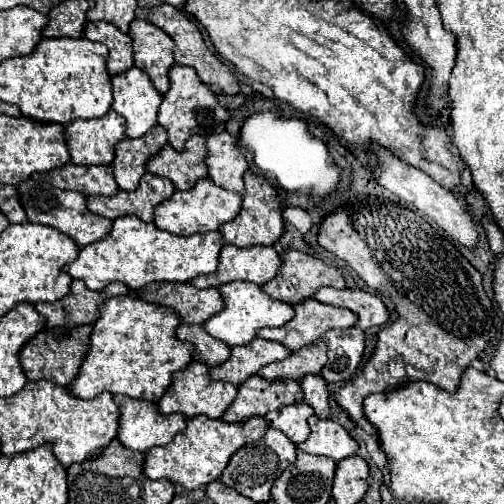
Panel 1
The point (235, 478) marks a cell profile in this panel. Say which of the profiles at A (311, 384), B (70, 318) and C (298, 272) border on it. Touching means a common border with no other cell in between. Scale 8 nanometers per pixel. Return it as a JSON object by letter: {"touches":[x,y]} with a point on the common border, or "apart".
{"A":"apart","B":"apart","C":"apart"}

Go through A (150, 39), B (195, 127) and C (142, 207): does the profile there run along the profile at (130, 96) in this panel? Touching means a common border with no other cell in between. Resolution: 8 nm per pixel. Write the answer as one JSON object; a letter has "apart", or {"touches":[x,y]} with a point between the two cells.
{"A":{"touches":[148,78]},"B":{"touches":[158,109]},"C":"apart"}

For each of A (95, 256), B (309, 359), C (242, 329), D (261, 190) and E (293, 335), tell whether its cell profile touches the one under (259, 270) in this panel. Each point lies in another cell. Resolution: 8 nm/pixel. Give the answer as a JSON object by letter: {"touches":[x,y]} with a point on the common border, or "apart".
{"A":{"touches":[212,271]},"B":"apart","C":{"touches":[241,281]},"D":{"touches":[247,246]},"E":"apart"}

